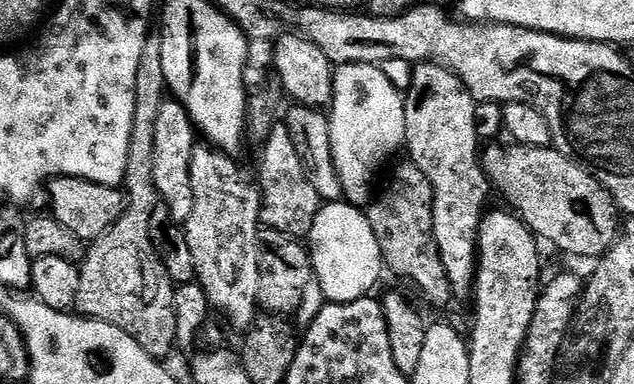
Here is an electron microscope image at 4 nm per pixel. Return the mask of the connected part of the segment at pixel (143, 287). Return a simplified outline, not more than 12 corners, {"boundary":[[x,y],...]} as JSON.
{"boundary":[[160,33],[135,76],[125,208],[86,249],[75,310],[151,357],[178,345],[153,242]]}

